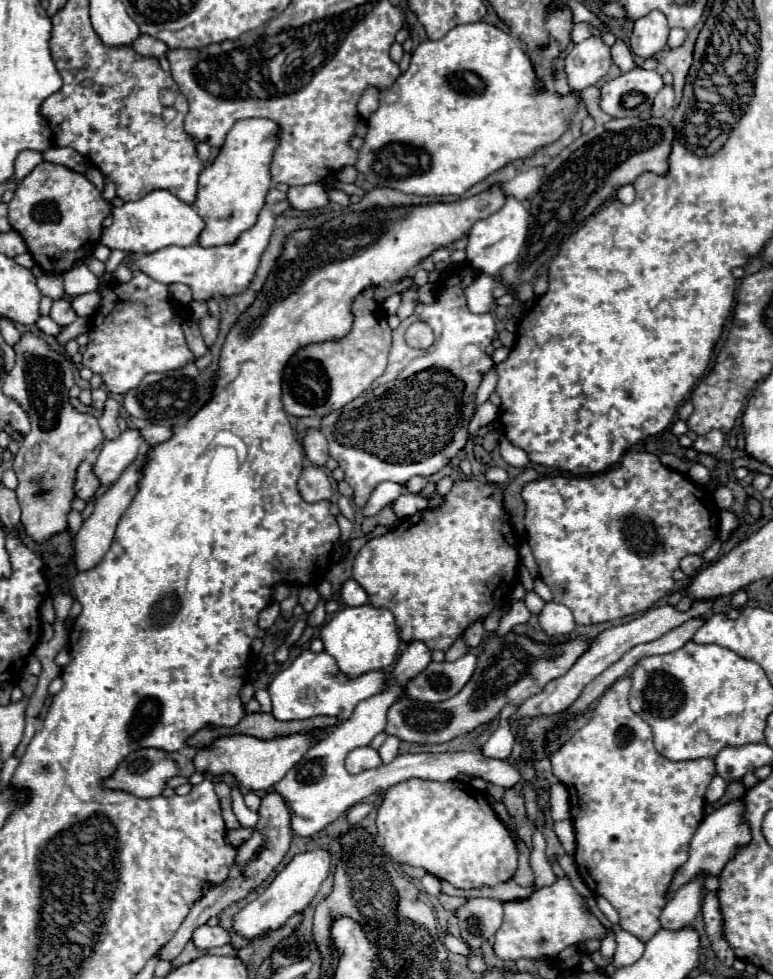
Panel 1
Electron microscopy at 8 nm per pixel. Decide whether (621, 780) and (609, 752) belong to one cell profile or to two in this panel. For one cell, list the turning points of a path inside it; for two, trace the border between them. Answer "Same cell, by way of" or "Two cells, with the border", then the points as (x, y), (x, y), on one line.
Same cell, by way of (613, 767)

